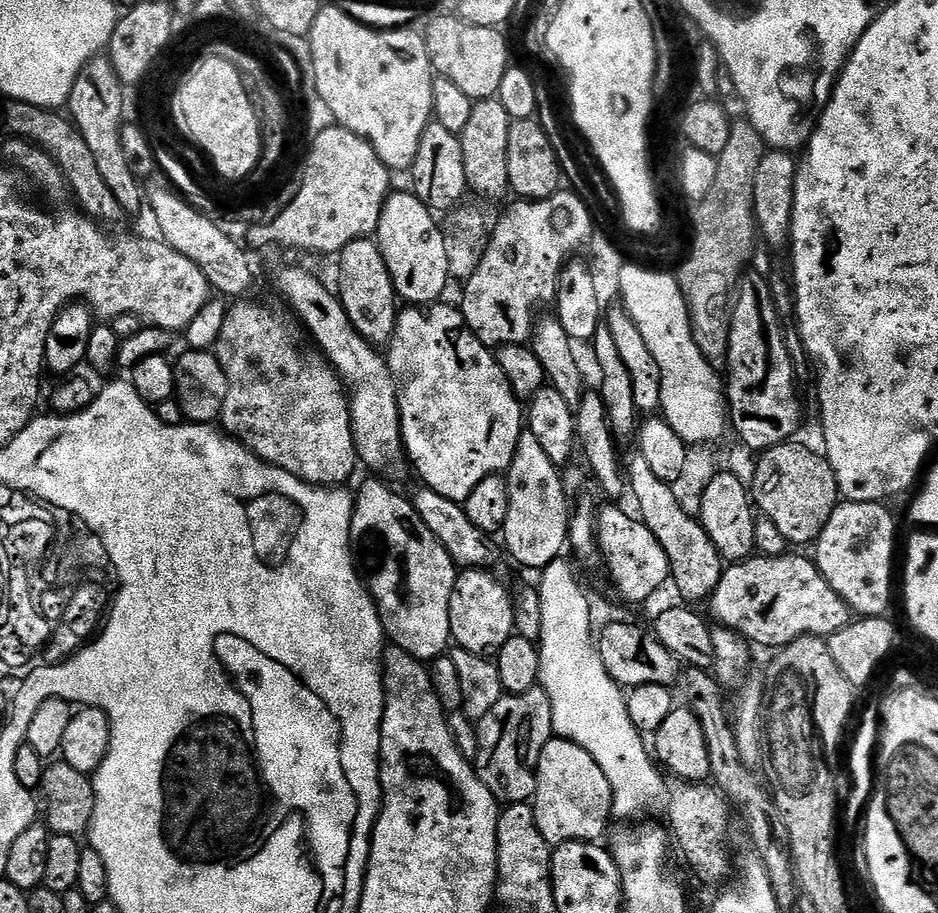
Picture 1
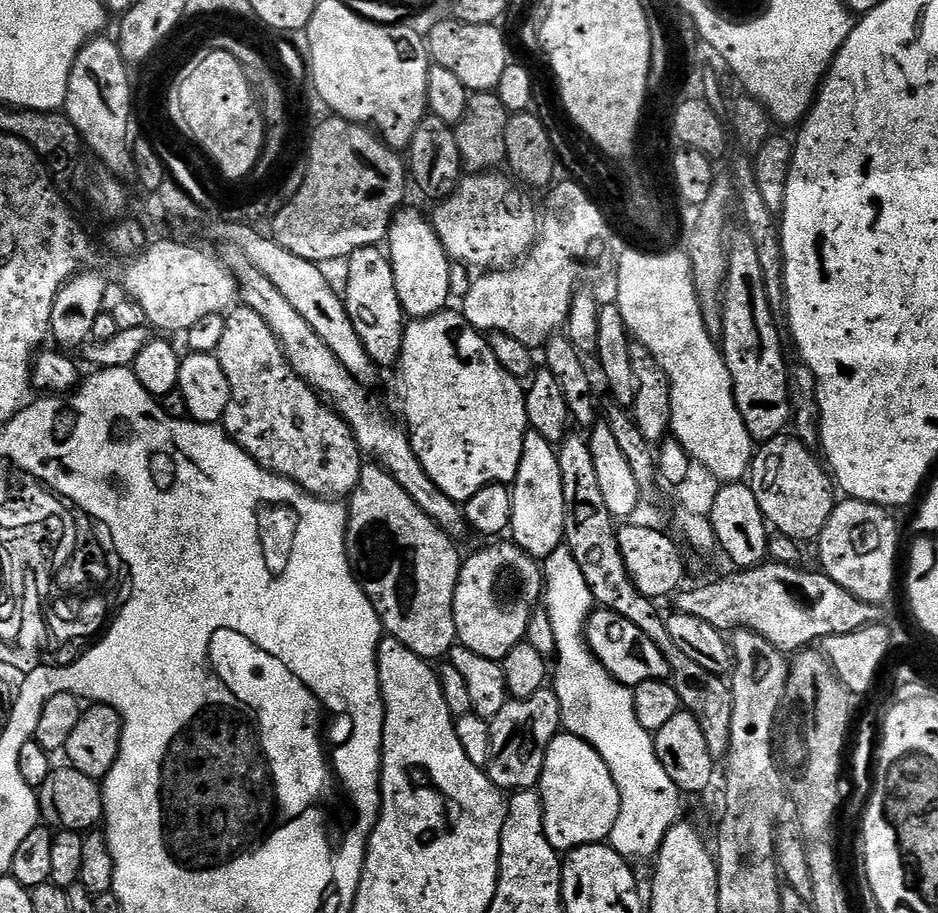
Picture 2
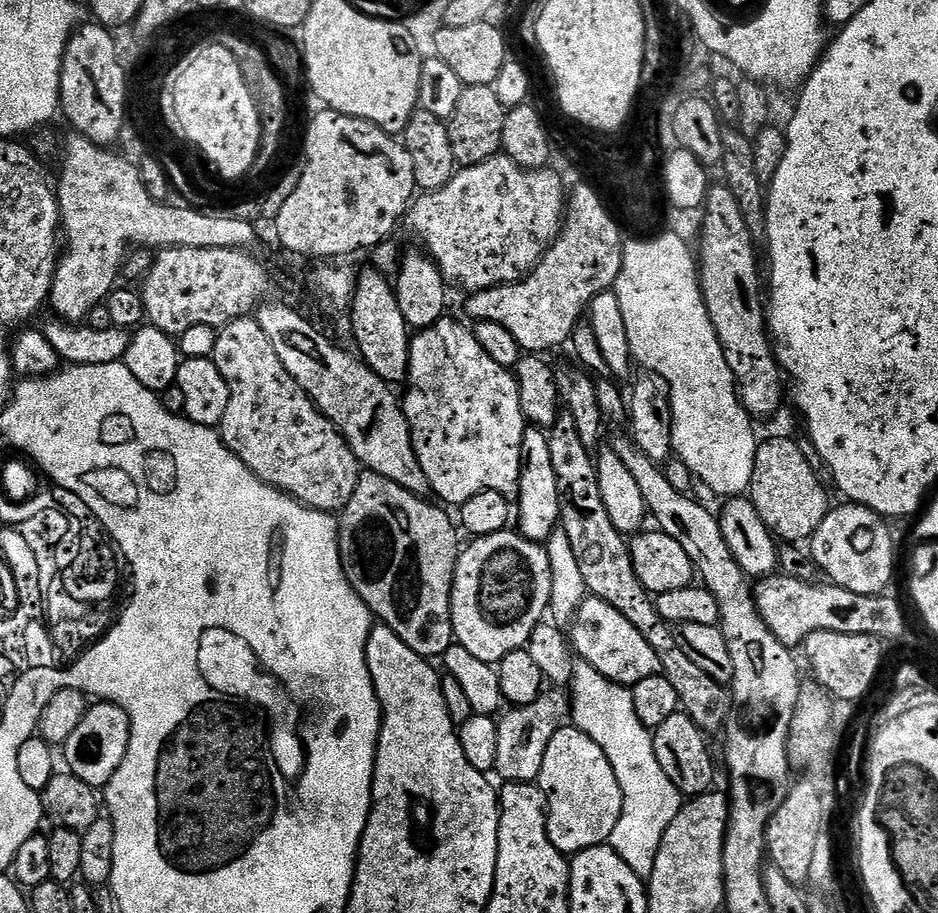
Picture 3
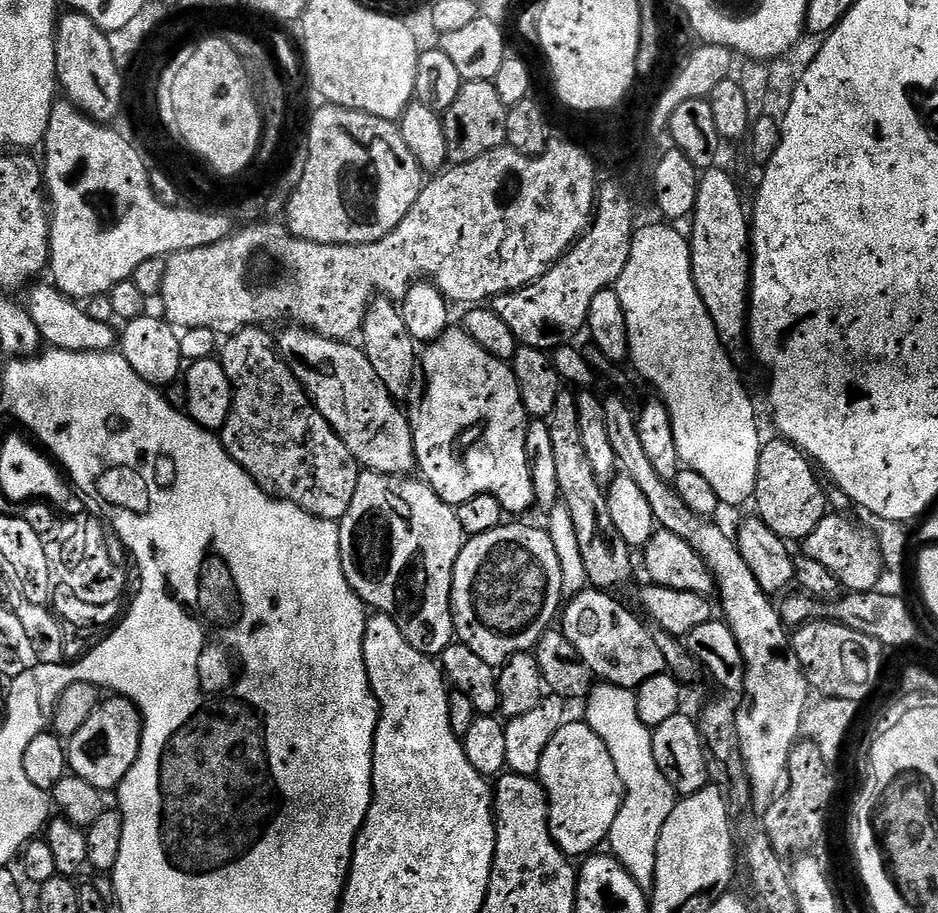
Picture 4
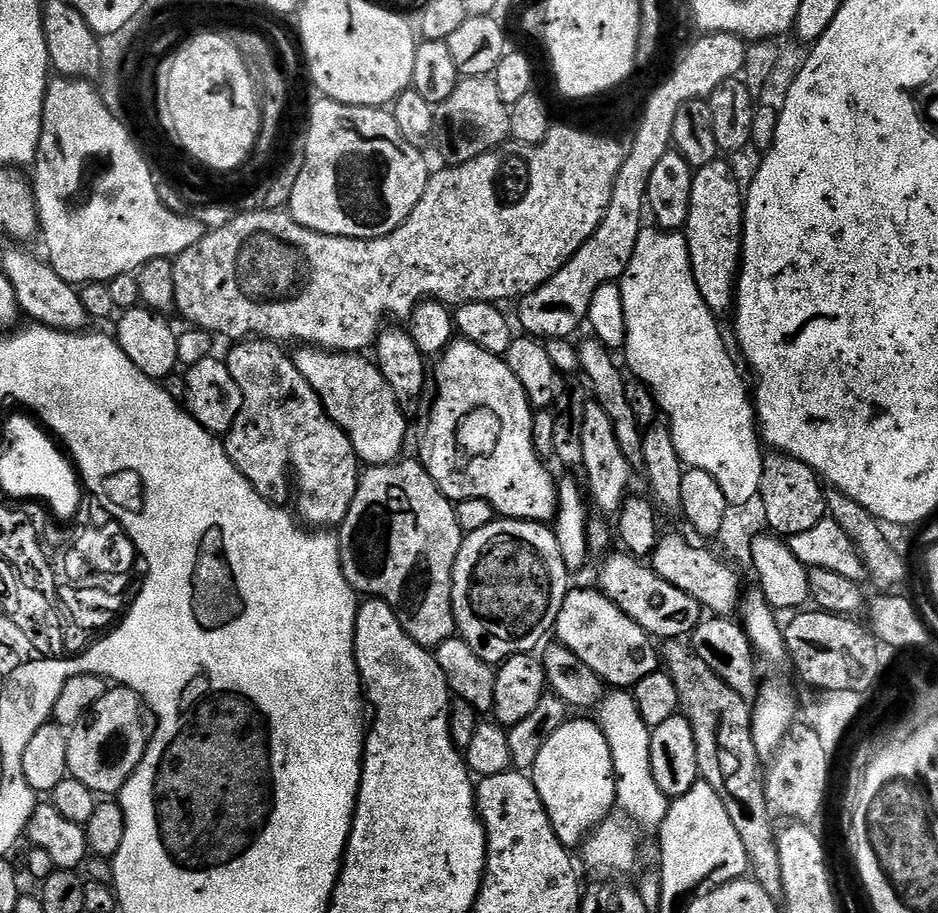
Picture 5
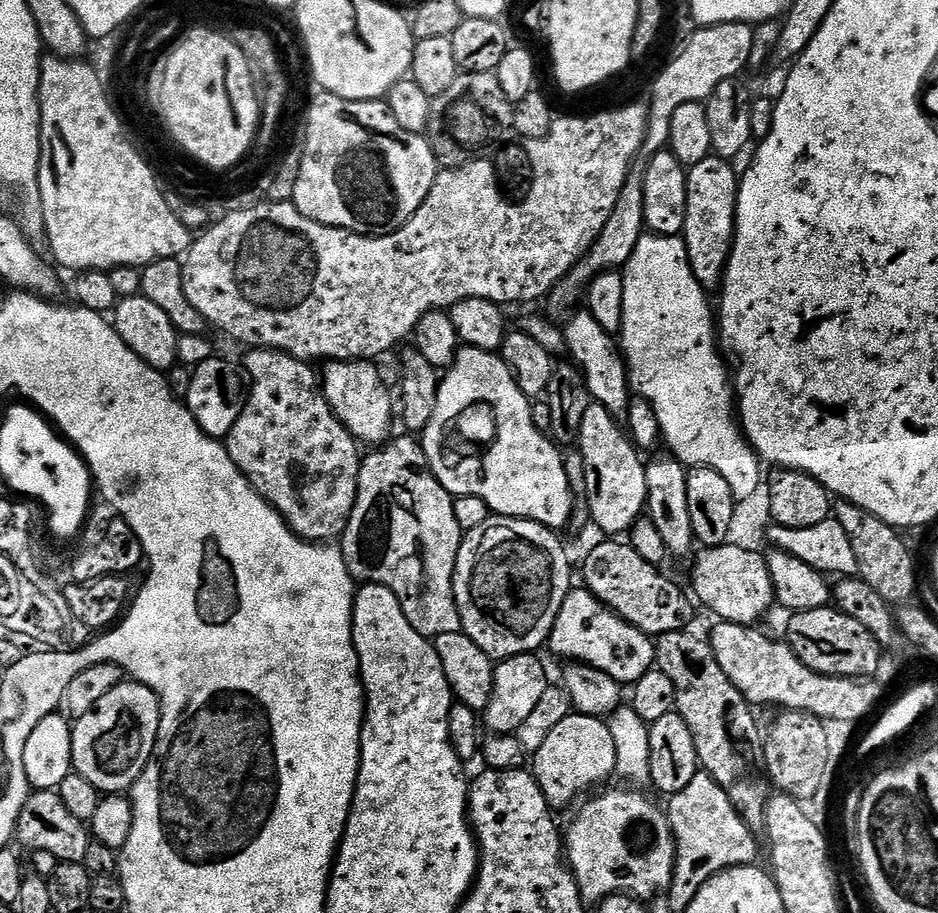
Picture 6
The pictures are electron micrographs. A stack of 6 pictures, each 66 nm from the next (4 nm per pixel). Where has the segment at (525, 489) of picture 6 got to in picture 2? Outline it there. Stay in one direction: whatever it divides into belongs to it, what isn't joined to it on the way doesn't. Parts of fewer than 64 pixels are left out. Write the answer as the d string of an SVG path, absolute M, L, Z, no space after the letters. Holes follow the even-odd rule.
M452 311L435 312L432 316L427 316L421 320L409 319L405 323L398 369L400 368L400 400L404 403L405 421L403 420L403 423L406 425L408 437L412 442L413 452L426 474L437 484L438 490L454 501L463 502L470 499L474 494L478 494L478 490L482 490L487 484L511 485L518 474L518 462L522 462L524 436L530 429L528 415L526 414L526 402L524 401L525 389L522 387L521 381L517 377L511 376L500 365L498 358L494 358L491 343L476 329L472 328L470 322L466 322L464 315L459 311Z

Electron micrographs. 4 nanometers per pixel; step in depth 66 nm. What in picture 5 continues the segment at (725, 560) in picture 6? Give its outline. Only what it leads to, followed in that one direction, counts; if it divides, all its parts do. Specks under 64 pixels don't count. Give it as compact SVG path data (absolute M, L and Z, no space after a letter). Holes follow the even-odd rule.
M661 535L656 550L650 557L650 566L678 590L686 590L690 598L698 601L701 609L710 611L720 618L728 618L739 609L742 603L740 576L728 564L723 564L708 548L699 548L680 536Z

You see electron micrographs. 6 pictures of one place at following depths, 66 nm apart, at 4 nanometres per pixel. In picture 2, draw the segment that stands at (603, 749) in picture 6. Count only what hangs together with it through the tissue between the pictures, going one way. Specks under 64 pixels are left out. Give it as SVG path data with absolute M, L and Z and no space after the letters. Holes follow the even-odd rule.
M561 731L550 742L538 785L540 804L544 807L544 837L561 854L587 844L602 844L614 830L620 813L620 791L610 774L610 766L582 738Z

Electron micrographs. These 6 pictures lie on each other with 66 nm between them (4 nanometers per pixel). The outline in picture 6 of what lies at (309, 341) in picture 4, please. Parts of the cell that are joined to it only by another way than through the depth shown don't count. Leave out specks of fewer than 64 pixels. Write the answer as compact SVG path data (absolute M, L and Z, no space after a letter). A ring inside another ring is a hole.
M337 360L337 361L329 361L323 368L323 372L321 373L320 376L320 381L321 381L321 389L324 393L324 397L327 398L328 405L331 406L332 413L335 414L337 418L339 418L340 421L343 422L343 424L347 427L347 430L355 439L364 445L366 444L372 444L368 446L382 446L388 442L388 440L391 439L392 433L392 404L394 408L394 398L392 395L392 398L390 396L390 392L377 368L378 364L374 363L373 361L366 361L366 360Z

